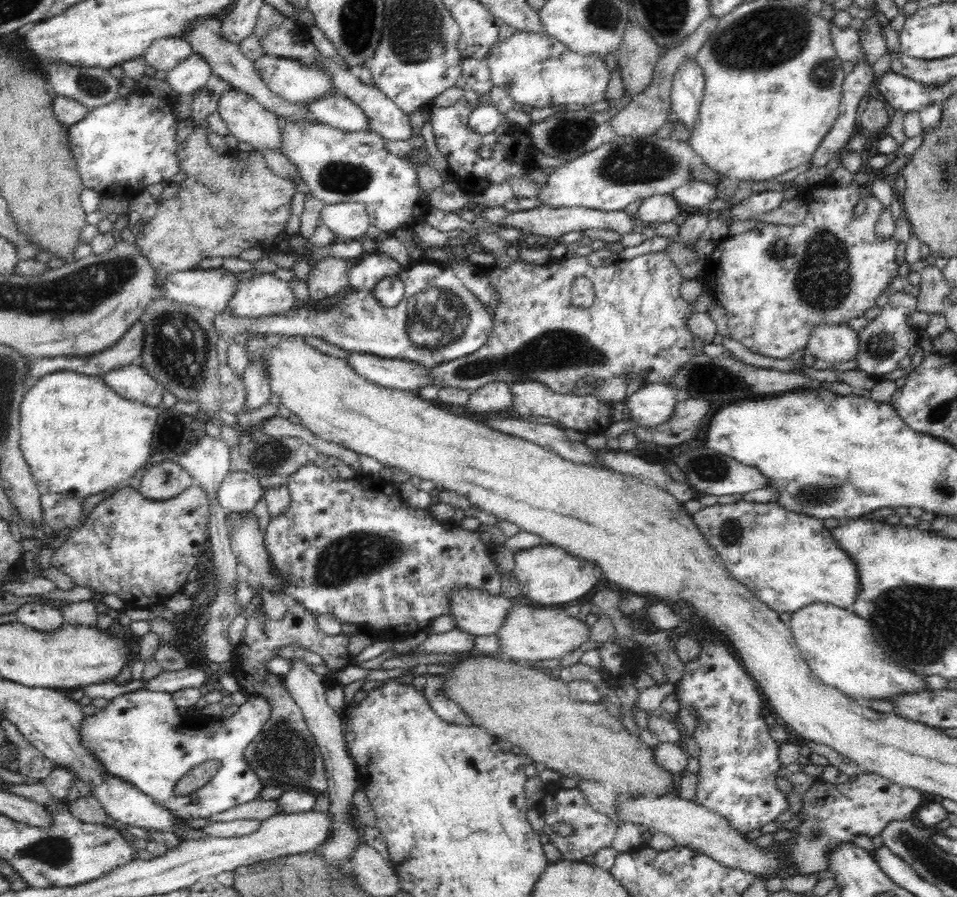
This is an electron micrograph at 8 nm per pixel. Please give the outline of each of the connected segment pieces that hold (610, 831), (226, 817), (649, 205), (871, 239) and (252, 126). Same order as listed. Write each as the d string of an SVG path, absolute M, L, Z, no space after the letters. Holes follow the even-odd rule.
M563 787L556 790L554 794L546 794L542 800L542 817L545 819L545 825L542 829L544 834L548 834L549 841L558 848L564 860L572 860L573 862L588 861L600 848L608 848L617 833L618 823L592 808L578 787L575 789ZM562 821L572 825L572 829L574 829L572 834L560 836L552 830L554 824Z
M259 796L250 802L235 806L226 812L211 817L214 822L232 822L233 820L261 820L280 814L279 804L275 800L263 800Z
M654 194L642 200L635 219L645 225L650 222L666 224L680 214L680 205L670 194Z
M856 182L846 188L834 185L824 192L822 200L808 202L806 218L794 226L760 222L755 229L717 242L716 249L705 257L704 280L726 311L727 330L732 338L762 356L788 359L806 348L816 324L847 324L875 305L882 290L898 275L895 259L899 244L893 236L876 236L875 226L884 210L876 197L868 196L862 216L856 215L854 206L859 202L860 188Z
M230 88L222 94L217 109L222 121L228 127L228 133L234 135L238 141L248 143L254 147L254 151L272 151L281 149L282 132L279 126L279 118L270 110L264 109L258 101L245 92Z

